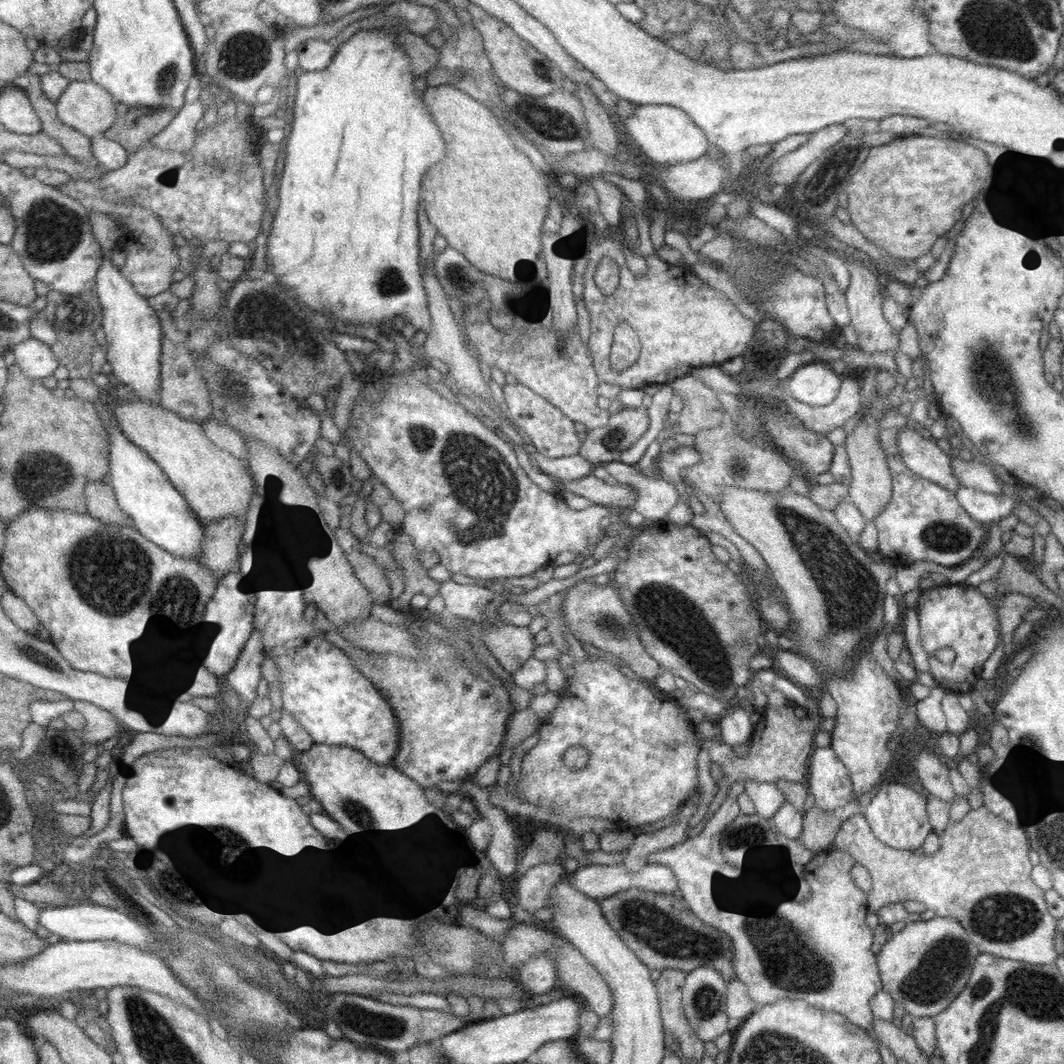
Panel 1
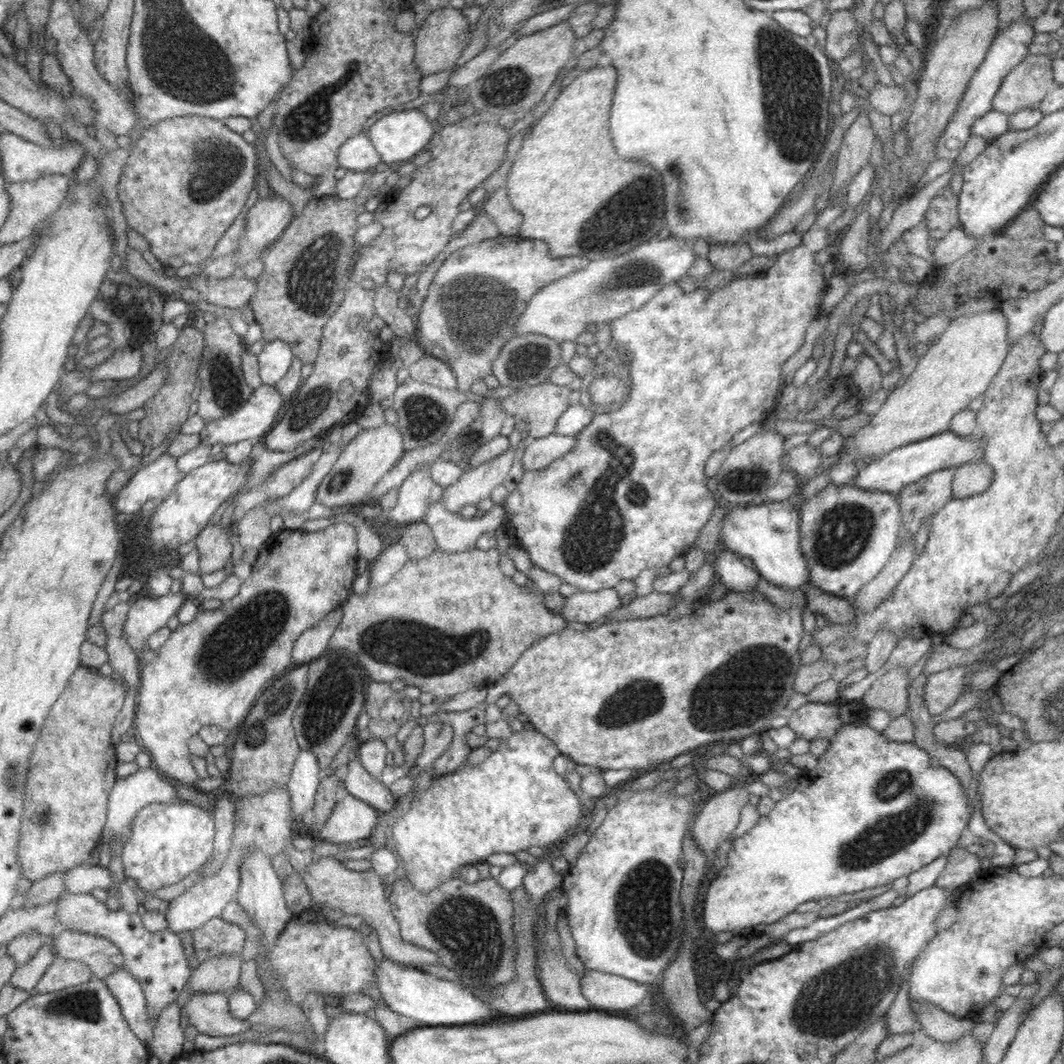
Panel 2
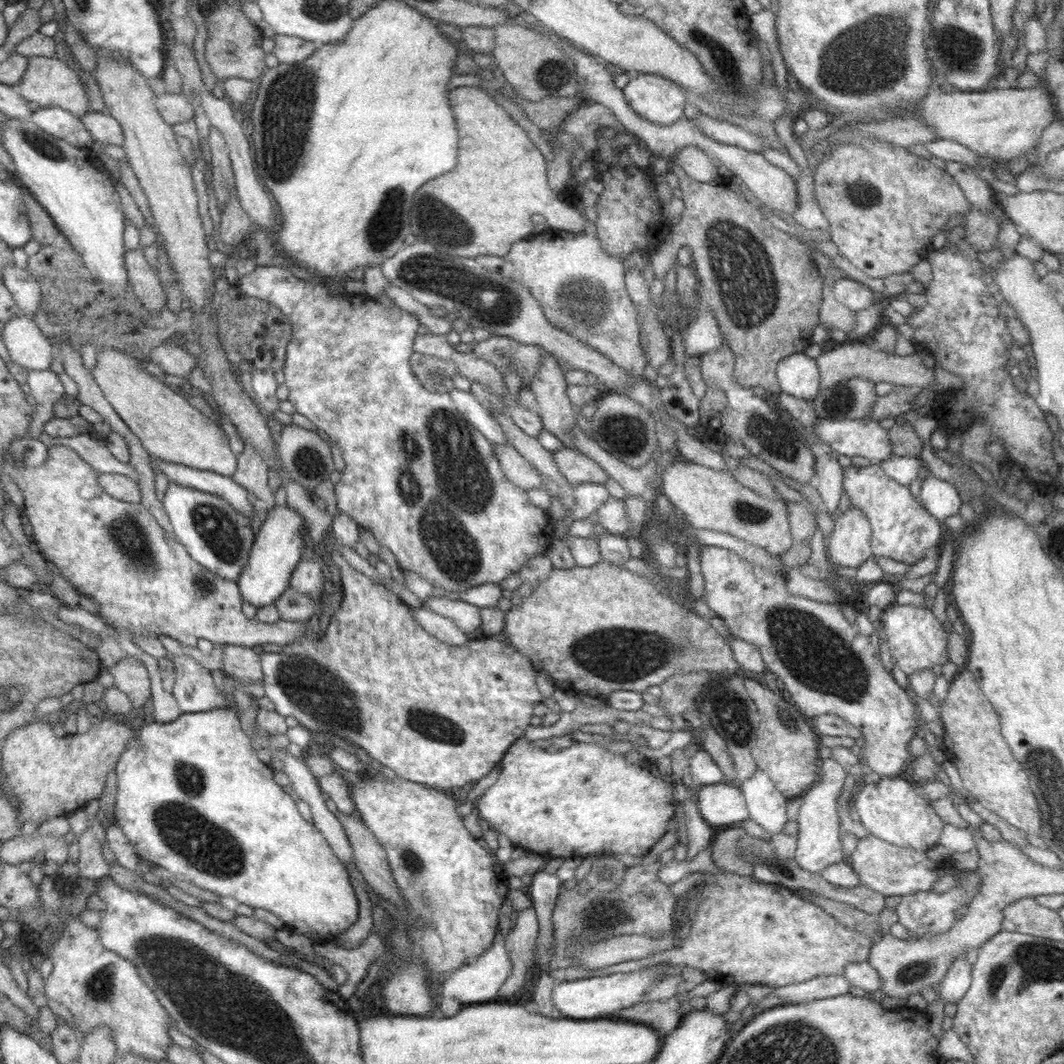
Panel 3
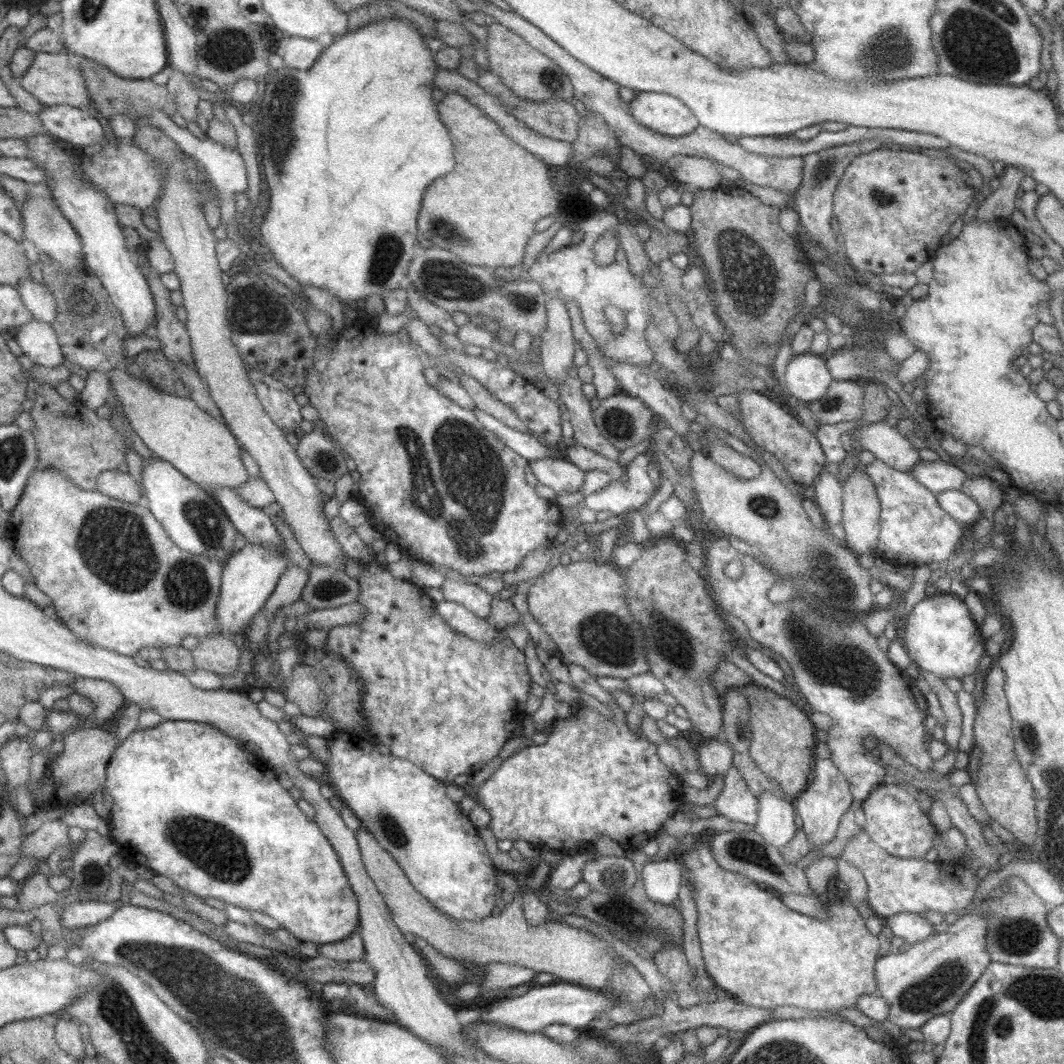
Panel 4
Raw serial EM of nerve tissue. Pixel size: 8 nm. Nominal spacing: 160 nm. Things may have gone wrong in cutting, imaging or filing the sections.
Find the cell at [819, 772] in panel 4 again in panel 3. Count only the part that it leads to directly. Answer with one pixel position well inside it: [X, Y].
[818, 847]

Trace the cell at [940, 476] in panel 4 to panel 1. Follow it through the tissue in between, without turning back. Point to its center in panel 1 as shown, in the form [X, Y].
[969, 472]

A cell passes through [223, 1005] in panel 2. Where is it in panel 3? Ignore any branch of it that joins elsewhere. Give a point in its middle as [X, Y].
[1008, 874]

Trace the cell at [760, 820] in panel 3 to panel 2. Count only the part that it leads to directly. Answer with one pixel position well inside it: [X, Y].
[303, 786]

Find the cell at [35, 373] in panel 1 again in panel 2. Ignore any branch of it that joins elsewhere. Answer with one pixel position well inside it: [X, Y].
[1063, 326]

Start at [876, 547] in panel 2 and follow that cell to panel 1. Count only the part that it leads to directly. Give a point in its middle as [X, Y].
[141, 488]

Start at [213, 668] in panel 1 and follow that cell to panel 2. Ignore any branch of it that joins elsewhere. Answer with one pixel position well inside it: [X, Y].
[769, 532]

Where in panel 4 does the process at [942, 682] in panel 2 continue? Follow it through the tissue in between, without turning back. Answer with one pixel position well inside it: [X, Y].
[106, 699]

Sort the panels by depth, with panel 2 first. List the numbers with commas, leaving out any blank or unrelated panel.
2, 3, 4, 1

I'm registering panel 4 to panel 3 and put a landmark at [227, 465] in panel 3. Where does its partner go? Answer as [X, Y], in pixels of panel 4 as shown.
[229, 465]

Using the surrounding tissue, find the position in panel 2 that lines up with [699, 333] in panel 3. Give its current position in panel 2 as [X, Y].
[359, 322]

